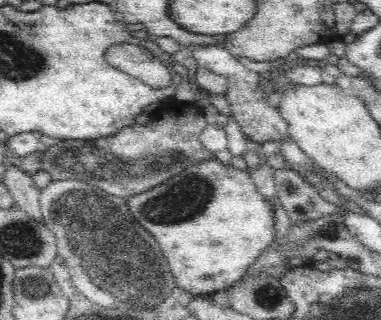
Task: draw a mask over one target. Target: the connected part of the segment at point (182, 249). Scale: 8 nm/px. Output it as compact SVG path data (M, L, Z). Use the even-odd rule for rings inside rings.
M215 156L199 159L165 184L129 197L127 205L133 217L157 240L176 285L195 296L226 290L239 282L251 263L275 238L274 207L257 191L249 170L225 165Z

